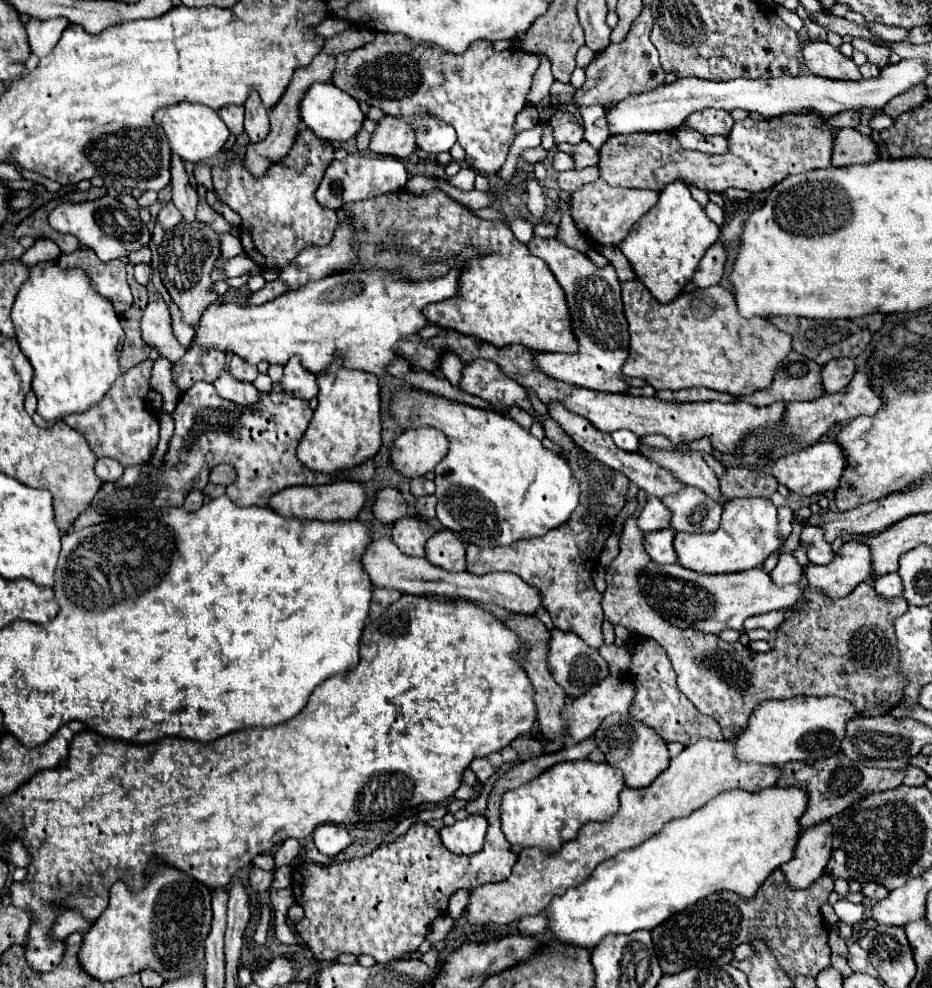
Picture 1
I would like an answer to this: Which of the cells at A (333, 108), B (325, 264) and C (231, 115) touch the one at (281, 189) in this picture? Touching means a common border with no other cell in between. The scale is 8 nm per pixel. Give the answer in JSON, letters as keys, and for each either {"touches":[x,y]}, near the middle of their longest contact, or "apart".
{"A":{"touches":[321,137]},"B":{"touches":[315,246]},"C":"apart"}

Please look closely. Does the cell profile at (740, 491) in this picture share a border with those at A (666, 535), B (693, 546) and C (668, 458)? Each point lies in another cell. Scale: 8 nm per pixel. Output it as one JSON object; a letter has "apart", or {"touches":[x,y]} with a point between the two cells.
{"A":"apart","B":{"touches":[748,496]},"C":{"touches":[720,490]}}

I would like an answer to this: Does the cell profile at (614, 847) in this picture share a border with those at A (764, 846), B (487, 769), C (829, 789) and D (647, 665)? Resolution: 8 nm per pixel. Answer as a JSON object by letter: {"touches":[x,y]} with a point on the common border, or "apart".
{"A":{"touches":[656,833]},"B":"apart","C":{"touches":[779,775]},"D":{"touches":[704,738]}}

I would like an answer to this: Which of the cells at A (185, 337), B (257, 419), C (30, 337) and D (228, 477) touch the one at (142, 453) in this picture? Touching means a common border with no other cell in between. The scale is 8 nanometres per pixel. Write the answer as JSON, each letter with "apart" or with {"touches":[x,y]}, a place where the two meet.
{"A":"apart","B":{"touches":[137,464]},"C":{"touches":[94,403]},"D":"apart"}

